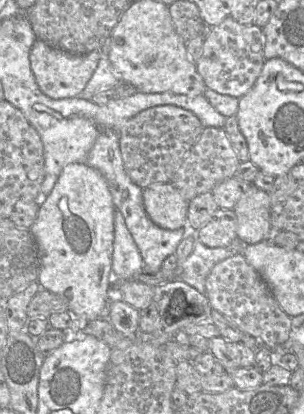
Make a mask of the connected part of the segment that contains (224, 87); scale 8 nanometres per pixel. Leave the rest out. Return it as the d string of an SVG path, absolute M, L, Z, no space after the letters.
M229 16L219 25L208 28L196 67L207 88L239 99L254 86L264 62L263 29L255 23L240 24Z

